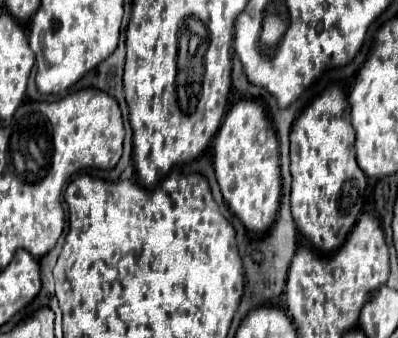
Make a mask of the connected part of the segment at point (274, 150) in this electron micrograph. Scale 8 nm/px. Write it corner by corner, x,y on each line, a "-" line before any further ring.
239,100
227,112
215,142
215,174
231,212
251,232
265,232
277,216
281,198
279,140
265,108
255,100

